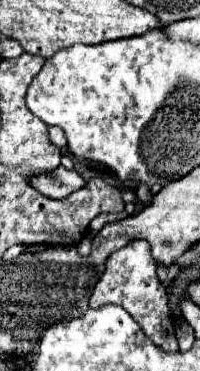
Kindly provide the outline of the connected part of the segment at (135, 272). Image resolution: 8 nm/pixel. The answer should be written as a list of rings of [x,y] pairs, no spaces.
[[[134,240],[128,246],[116,250],[112,256],[108,256],[104,264],[106,270],[92,290],[89,307],[96,309],[106,304],[120,305],[130,312],[130,316],[142,326],[142,330],[154,344],[158,344],[168,352],[178,350],[166,288],[162,286],[156,274],[156,260],[150,254],[150,244],[146,244],[146,240]]]

